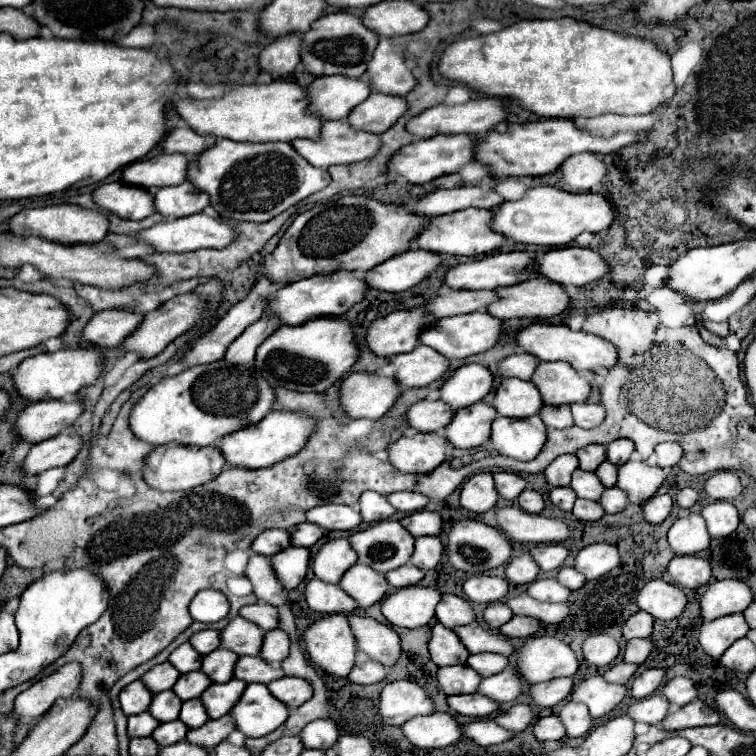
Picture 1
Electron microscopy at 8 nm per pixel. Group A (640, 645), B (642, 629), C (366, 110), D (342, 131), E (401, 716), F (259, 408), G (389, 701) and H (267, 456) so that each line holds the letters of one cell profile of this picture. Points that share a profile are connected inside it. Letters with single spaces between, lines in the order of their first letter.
A
B
C
D
E G
F
H

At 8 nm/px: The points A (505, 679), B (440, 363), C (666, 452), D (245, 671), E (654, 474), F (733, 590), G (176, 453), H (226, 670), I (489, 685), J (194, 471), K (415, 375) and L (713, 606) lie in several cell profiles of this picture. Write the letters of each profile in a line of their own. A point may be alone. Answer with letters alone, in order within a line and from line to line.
A I
B K
C
D
E
F L
G J
H

